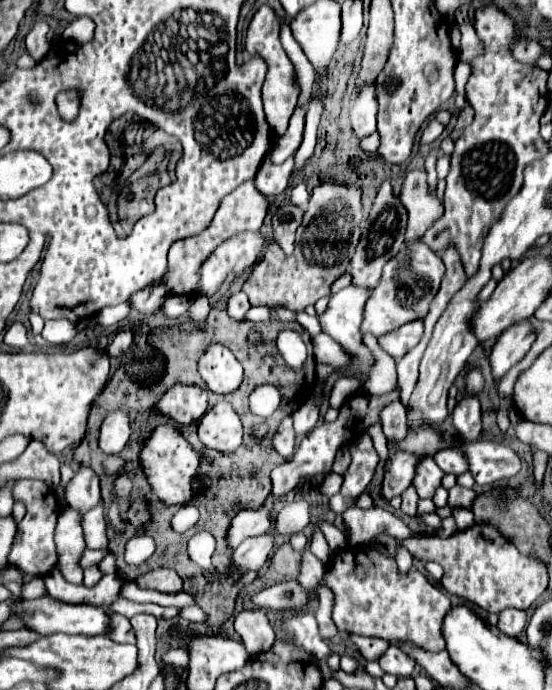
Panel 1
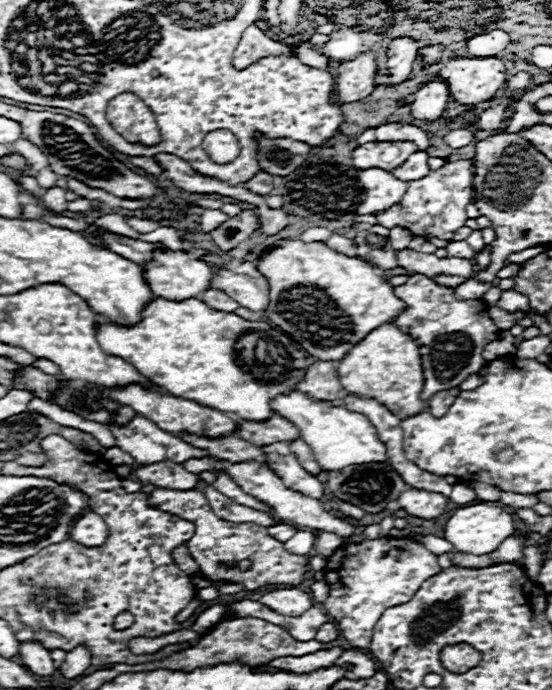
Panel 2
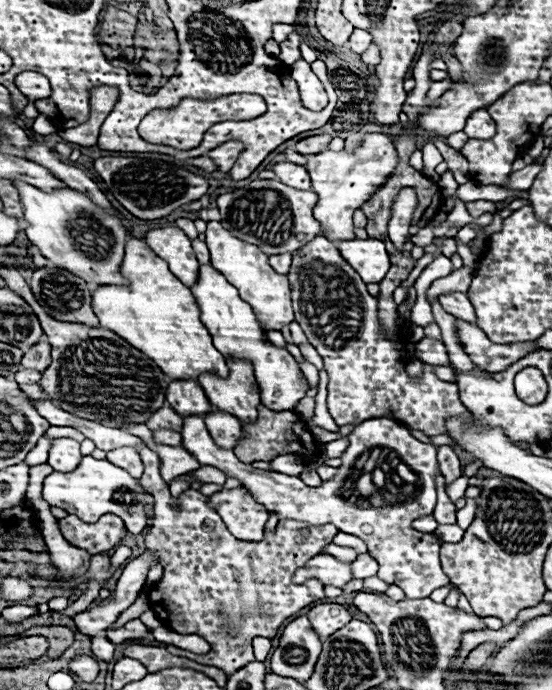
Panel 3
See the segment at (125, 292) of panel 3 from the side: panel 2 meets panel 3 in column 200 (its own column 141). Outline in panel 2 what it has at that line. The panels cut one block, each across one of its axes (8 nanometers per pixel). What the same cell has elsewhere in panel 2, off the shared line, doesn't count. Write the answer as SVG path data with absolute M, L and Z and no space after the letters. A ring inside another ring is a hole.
M154 298L144 308L144 320L138 326L124 328L102 324L98 342L102 342L106 354L130 362L168 394L190 398L202 406L214 406L214 410L230 412L250 422L268 420L274 414L270 400L288 394L304 378L304 368L284 368L284 374L278 378L260 380L258 368L272 372L272 368L278 368L278 360L308 360L308 356L304 356L306 352L280 328L212 310L198 298L182 302ZM296 370L302 372L298 374Z

